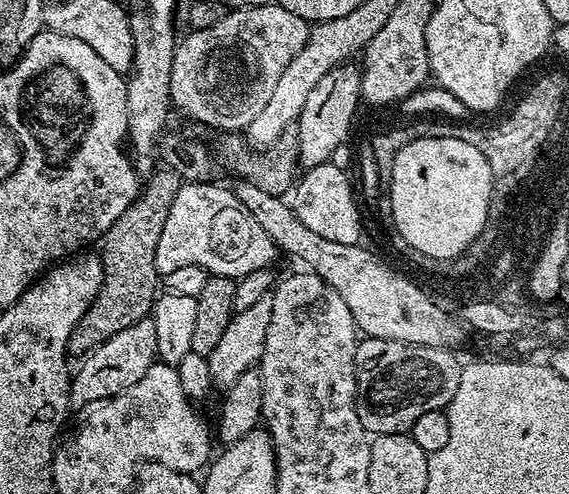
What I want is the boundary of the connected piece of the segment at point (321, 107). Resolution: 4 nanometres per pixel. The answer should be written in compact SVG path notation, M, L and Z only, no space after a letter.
M354 64L338 65L329 75L324 75L317 82L317 87L309 91L305 99L305 107L301 107L301 115L297 122L297 148L299 151L298 164L304 170L318 165L328 164L331 157L347 141L351 133L351 124L355 121L355 112L361 106L359 79L361 76Z

